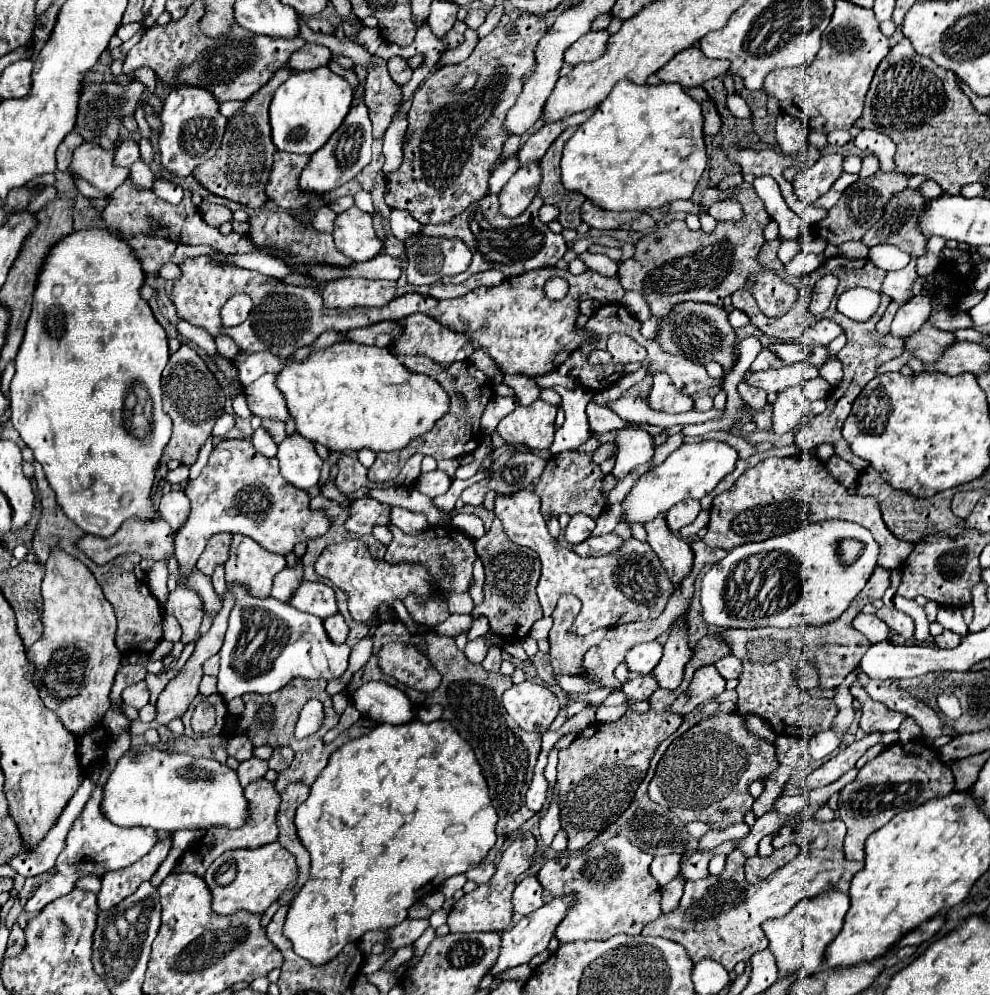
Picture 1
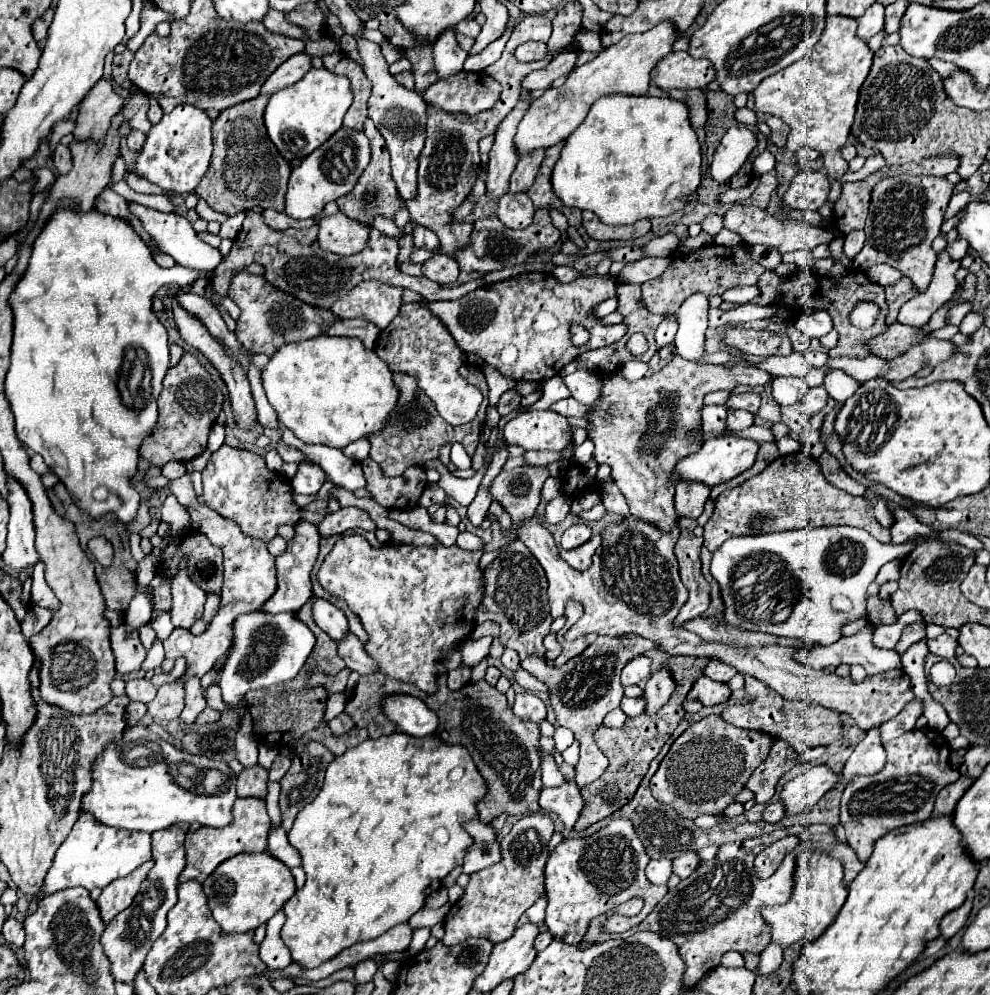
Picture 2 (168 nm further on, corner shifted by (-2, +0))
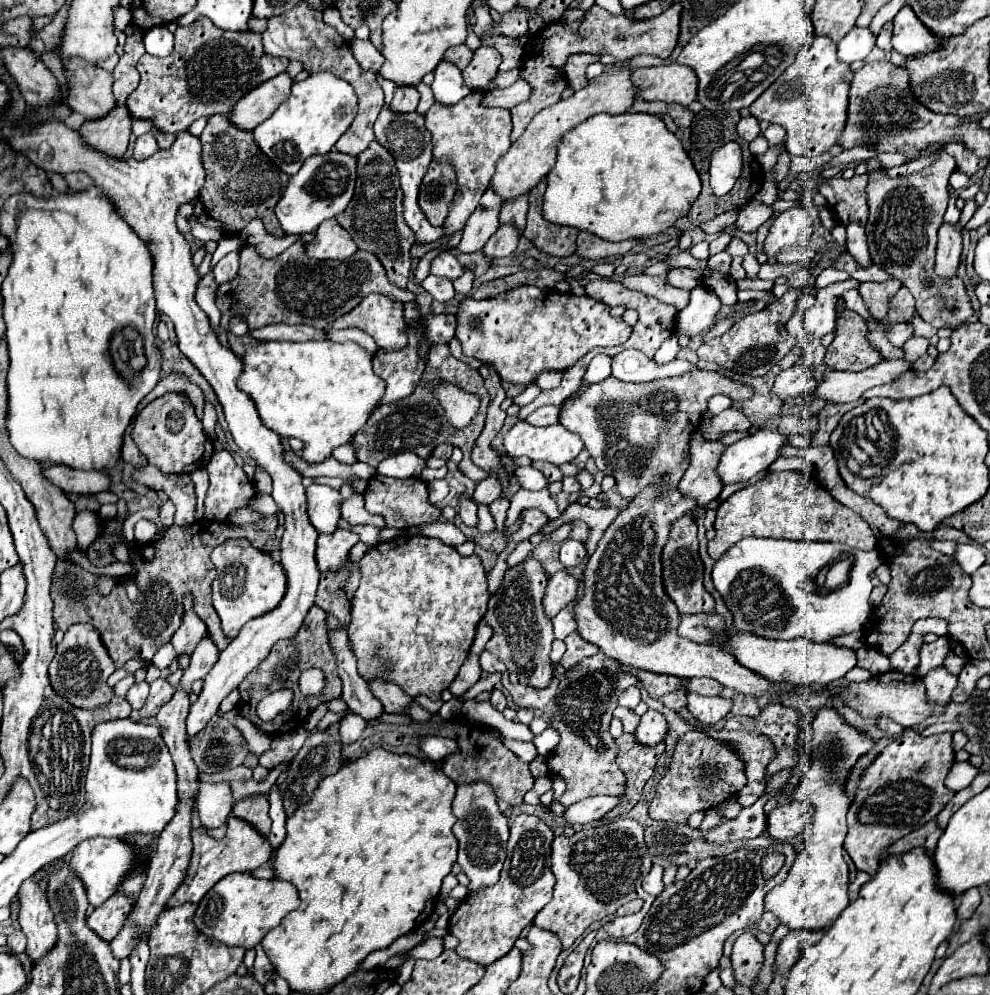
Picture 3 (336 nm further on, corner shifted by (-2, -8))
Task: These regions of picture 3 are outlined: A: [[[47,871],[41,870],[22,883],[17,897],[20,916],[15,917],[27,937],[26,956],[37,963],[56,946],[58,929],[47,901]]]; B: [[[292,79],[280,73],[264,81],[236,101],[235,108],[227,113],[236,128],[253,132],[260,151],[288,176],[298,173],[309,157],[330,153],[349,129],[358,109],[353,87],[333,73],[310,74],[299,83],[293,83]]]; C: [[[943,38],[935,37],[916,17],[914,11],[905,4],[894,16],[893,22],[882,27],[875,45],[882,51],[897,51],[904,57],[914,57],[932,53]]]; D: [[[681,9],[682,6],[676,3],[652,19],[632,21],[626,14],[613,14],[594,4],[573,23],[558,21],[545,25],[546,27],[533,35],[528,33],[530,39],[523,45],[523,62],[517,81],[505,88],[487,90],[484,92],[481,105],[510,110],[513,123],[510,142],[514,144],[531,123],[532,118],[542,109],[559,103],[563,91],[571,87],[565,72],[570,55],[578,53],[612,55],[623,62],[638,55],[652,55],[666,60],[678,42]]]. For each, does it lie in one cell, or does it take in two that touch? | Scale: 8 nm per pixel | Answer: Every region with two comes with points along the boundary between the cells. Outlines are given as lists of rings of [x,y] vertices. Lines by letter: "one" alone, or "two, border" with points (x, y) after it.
A: one
B: two, border (293, 83), (289, 95), (252, 131)
C: two, border (893, 22), (890, 37), (893, 49)
D: two, border (517, 79), (522, 79), (530, 87), (530, 94), (526, 100), (515, 104), (509, 109)

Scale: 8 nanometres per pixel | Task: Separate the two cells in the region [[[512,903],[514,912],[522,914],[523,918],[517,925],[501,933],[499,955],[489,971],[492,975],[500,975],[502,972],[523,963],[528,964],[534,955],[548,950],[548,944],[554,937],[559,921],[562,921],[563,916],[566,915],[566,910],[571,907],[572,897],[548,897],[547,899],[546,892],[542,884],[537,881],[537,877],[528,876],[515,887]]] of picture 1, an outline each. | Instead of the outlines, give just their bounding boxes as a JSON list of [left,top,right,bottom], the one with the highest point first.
[[513,876,547,915],[489,896,571,975]]

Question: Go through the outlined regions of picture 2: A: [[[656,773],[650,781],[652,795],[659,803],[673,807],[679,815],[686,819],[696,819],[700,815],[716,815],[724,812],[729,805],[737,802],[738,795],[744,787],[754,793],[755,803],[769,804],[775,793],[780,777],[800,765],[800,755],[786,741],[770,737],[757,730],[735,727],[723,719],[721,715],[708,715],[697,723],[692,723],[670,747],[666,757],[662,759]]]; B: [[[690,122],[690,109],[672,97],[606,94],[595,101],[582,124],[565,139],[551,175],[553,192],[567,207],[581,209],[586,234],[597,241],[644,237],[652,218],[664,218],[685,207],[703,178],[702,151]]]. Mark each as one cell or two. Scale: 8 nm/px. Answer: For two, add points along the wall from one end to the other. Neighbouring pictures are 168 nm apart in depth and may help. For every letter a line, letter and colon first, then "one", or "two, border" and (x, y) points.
A: two, border (774, 739), (767, 757), (747, 779), (746, 786)
B: two, border (583, 211), (585, 209), (590, 210), (607, 224), (629, 224), (639, 218), (650, 219)

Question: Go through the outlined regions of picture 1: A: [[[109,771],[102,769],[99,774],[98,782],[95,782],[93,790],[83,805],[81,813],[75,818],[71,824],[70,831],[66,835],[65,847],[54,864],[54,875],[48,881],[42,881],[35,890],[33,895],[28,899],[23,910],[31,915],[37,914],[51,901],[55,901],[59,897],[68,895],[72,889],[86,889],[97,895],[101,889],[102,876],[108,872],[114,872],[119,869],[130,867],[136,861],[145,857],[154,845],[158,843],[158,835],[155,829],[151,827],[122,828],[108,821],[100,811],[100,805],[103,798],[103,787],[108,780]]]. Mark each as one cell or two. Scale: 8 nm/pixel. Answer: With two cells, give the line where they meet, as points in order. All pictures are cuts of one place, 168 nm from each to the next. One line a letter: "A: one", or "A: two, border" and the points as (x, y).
A: two, border (100, 878), (95, 874), (82, 876), (75, 883), (76, 886)

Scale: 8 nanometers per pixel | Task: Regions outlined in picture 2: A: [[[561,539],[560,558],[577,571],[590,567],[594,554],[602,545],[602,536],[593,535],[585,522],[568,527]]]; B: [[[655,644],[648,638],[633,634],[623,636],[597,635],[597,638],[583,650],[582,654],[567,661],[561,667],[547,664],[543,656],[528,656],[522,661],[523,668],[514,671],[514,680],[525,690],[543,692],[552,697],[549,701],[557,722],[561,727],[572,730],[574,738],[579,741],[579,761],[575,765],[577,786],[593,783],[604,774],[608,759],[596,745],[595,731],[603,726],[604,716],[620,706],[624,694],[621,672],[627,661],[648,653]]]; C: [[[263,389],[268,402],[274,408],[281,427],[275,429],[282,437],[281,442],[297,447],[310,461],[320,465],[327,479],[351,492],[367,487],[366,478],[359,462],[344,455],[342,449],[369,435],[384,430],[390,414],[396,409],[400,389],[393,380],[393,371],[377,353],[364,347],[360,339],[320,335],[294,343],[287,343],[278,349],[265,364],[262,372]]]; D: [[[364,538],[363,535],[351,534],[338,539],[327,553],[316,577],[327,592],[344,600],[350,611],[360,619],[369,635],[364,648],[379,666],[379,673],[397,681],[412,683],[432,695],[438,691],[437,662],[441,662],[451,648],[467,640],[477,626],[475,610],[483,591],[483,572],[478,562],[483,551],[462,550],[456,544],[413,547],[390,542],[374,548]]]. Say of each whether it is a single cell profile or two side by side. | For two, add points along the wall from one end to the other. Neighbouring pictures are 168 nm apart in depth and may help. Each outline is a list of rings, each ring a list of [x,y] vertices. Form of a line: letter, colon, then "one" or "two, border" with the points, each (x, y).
A: two, border (593, 536), (574, 548), (560, 549)
B: two, border (523, 668), (547, 686), (549, 690), (547, 695)
C: two, border (281, 426), (289, 428), (303, 442), (327, 444), (341, 450)
D: one

